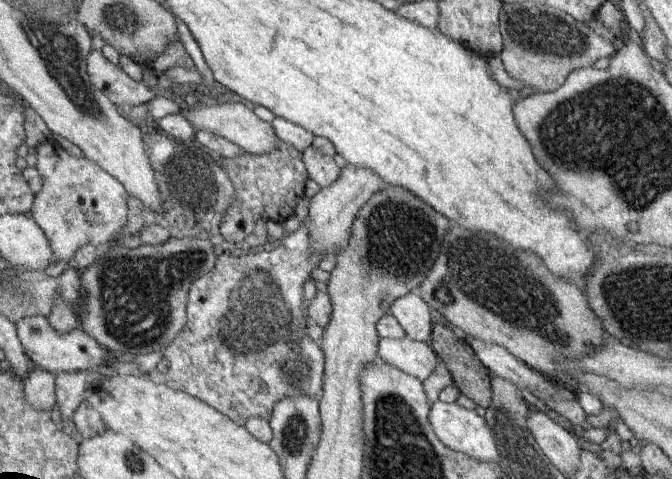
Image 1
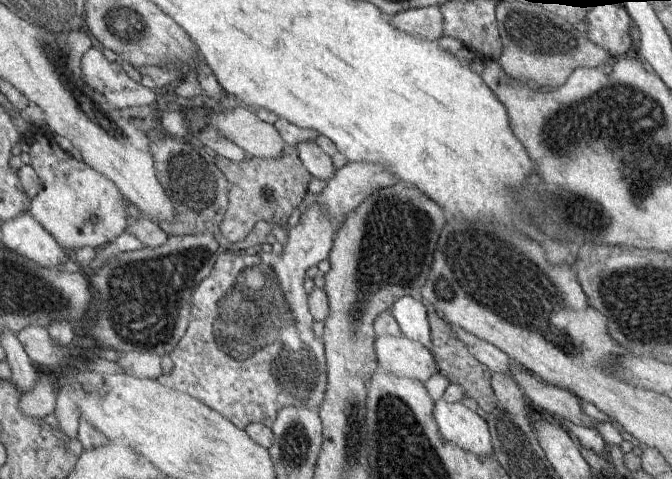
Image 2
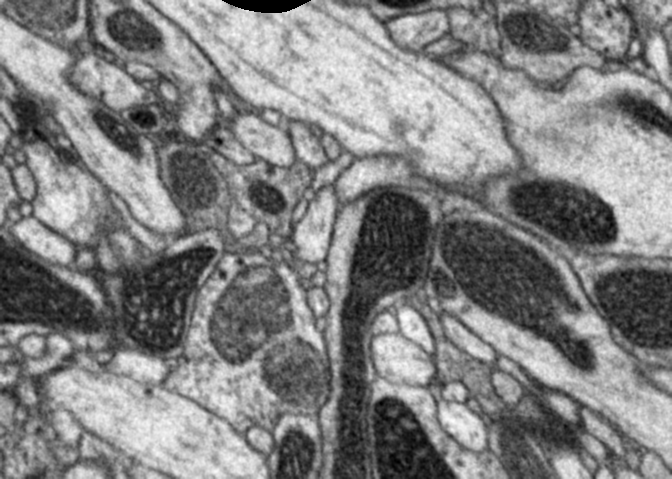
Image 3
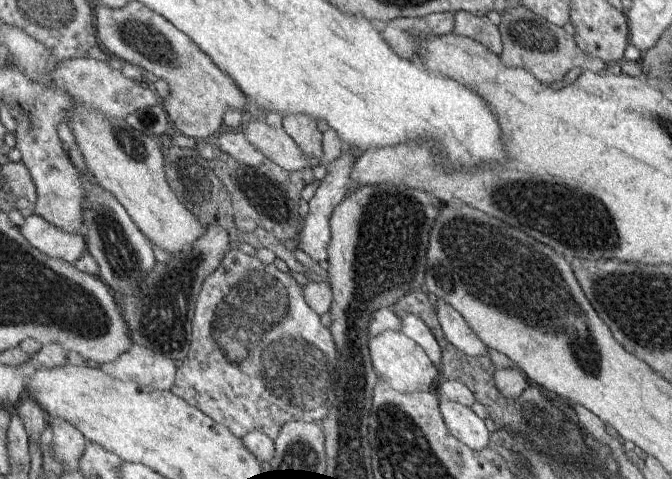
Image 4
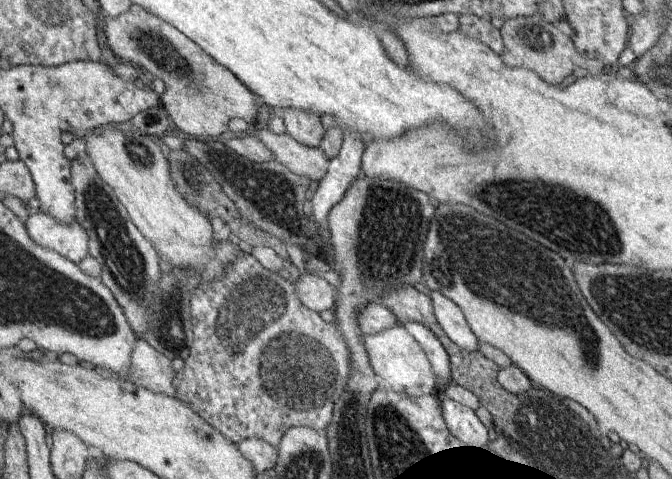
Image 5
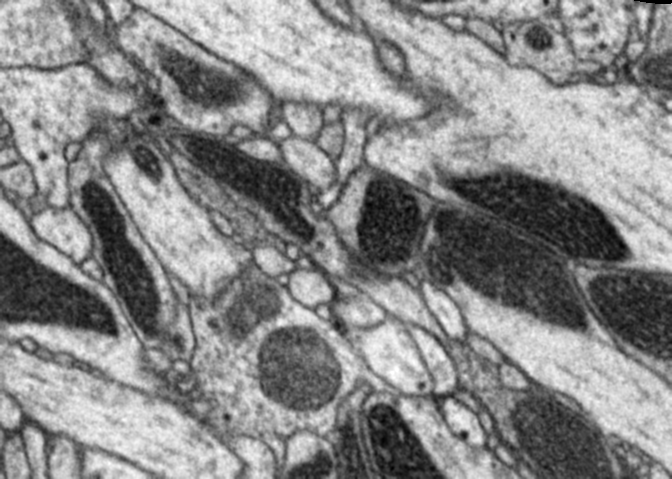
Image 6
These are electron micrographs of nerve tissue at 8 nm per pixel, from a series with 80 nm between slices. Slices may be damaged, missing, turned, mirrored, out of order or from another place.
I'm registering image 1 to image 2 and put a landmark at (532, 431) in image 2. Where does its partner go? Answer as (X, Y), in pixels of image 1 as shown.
(532, 431)

